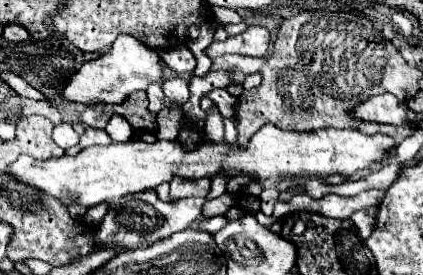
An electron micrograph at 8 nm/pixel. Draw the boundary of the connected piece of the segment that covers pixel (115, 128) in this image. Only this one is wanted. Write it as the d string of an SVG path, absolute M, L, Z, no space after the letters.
M119 115L111 117L111 121L107 123L105 131L109 133L109 137L111 137L113 141L119 141L119 139L129 139L129 137L131 137L131 133L133 133L131 125L129 125L123 117L119 117Z

